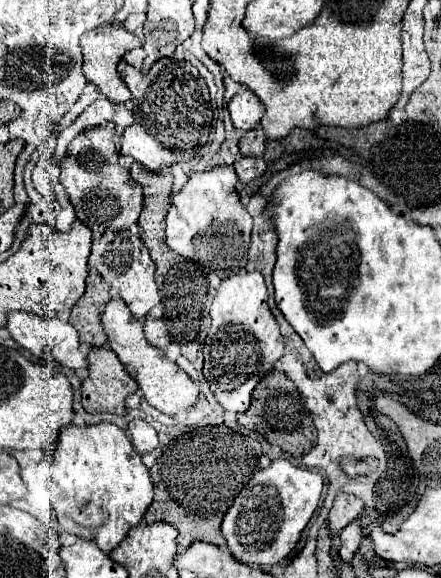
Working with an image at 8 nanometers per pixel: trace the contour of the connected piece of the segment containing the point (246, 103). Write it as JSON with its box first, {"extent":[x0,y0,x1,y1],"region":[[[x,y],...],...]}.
{"extent":[227,90,265,132],"region":[[[243,90],[235,94],[227,106],[231,122],[235,130],[247,132],[251,128],[257,128],[259,120],[265,114],[265,106],[259,102],[259,98],[251,90]]]}

